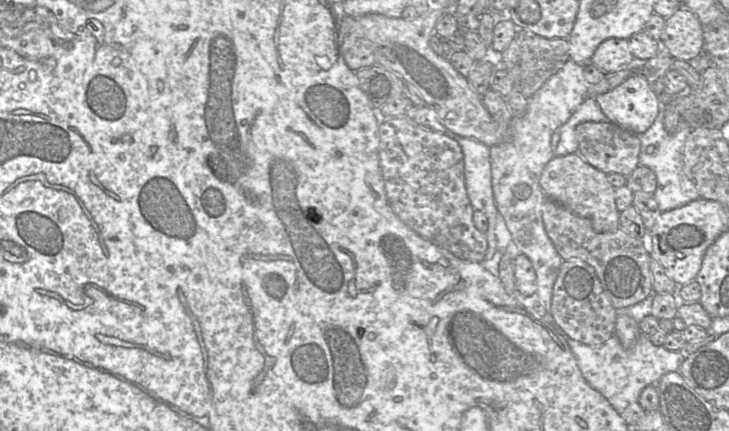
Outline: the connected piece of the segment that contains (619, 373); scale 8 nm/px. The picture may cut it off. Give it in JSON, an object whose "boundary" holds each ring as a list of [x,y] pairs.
{"boundary":[[[643,334],[631,349],[623,348],[615,335],[599,346],[585,345],[570,338],[567,342],[587,383],[619,413],[636,403],[645,387],[656,385],[665,374],[678,371],[683,360],[679,352],[653,345]]]}

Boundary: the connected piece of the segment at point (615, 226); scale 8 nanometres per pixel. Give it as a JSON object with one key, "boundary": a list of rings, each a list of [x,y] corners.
{"boundary":[[[578,153],[551,159],[541,173],[539,184],[548,199],[589,220],[595,231],[614,232],[620,228],[616,188],[609,183],[606,173],[591,166]]]}

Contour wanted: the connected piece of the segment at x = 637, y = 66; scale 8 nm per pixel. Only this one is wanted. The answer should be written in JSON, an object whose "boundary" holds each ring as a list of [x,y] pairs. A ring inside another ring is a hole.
{"boundary":[[[610,38],[599,44],[590,63],[604,73],[628,70],[639,71],[646,60],[638,60],[629,50],[628,39]]]}

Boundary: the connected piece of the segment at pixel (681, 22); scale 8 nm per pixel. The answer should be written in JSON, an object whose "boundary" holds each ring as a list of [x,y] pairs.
{"boundary":[[[680,4],[679,9],[665,19],[665,26],[661,35],[662,50],[670,54],[673,59],[690,61],[703,52],[704,32],[697,16]]]}

